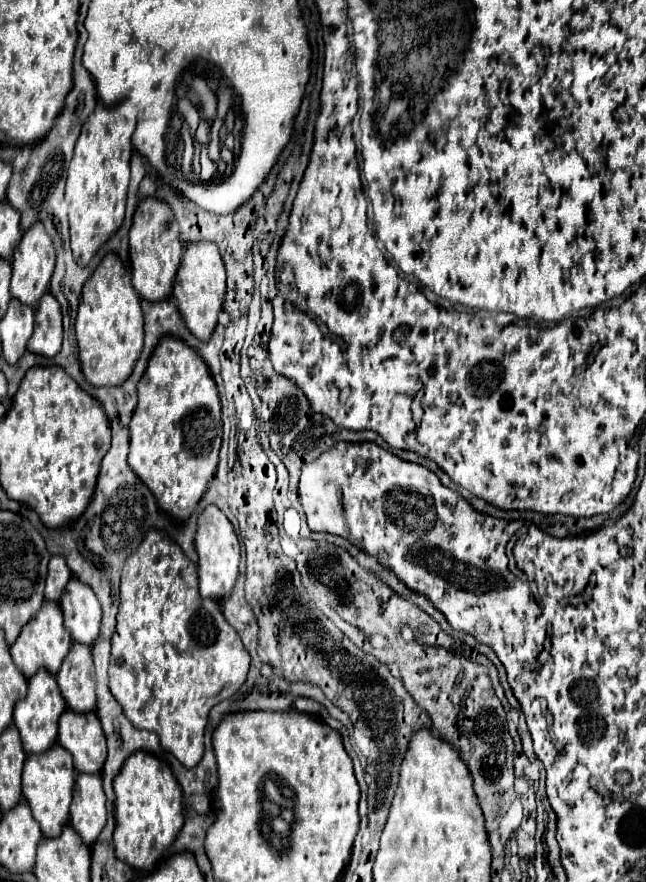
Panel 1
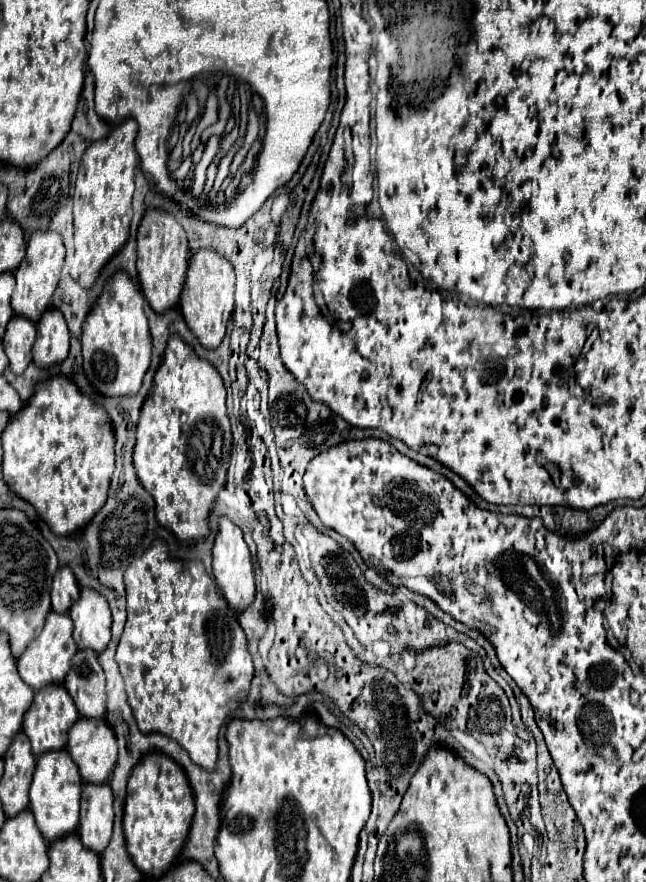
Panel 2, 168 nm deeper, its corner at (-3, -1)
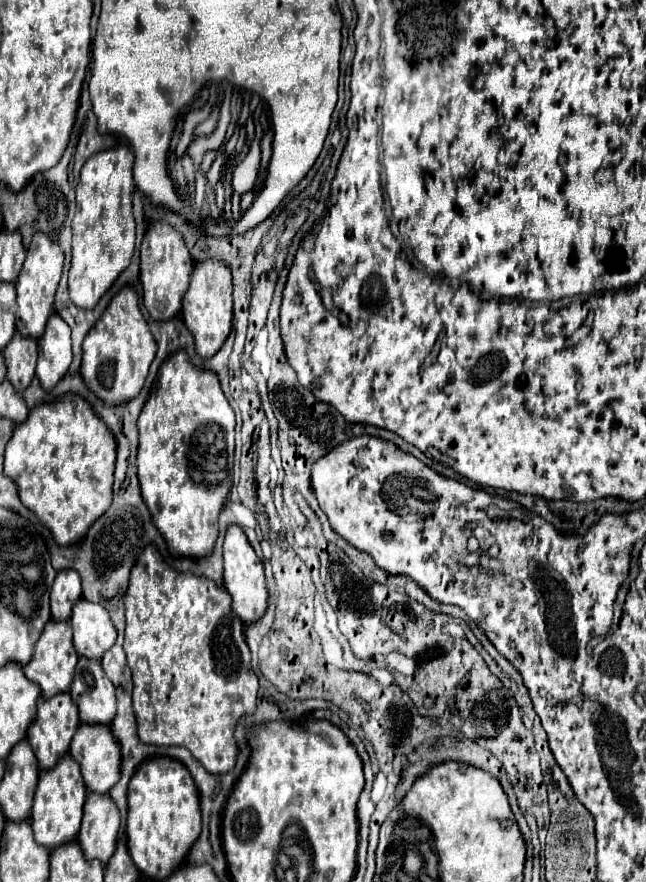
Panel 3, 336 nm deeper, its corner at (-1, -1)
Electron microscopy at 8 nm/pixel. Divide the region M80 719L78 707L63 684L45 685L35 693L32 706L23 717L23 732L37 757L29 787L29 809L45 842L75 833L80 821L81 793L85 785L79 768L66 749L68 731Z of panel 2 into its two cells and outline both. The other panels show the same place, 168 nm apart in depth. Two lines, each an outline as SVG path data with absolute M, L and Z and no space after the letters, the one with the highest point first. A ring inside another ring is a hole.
M63 684L45 685L44 688L37 691L32 706L23 717L23 732L29 738L33 755L40 757L46 752L66 748L68 731L71 731L72 726L79 719L78 707L68 695L68 690Z
M66 748L46 752L37 757L36 768L29 787L29 809L34 815L36 827L45 842L52 843L53 840L77 831L84 785L79 768Z

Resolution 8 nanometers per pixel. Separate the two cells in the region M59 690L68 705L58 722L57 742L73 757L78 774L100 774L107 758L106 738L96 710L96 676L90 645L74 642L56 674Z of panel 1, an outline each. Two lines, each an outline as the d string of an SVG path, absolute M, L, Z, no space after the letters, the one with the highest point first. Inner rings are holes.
M72 643L56 680L69 709L81 713L96 710L96 676L90 645Z
M67 708L58 722L57 742L72 755L78 774L100 774L107 747L95 710L81 713Z

